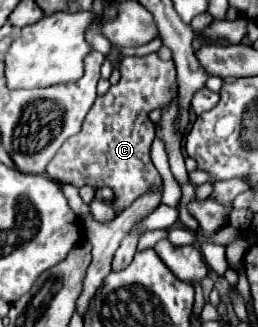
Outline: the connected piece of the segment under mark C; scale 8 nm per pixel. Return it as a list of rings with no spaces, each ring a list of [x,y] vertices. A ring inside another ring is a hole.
[[[158,53],[146,57],[124,57],[120,63],[120,75],[120,83],[112,85],[104,97],[94,101],[80,133],[60,147],[46,167],[46,175],[58,183],[70,183],[74,187],[110,187],[114,191],[112,205],[116,209],[126,209],[138,197],[162,185],[150,159],[154,123],[148,119],[148,113],[174,101],[178,95],[178,83],[174,61],[162,61]]]

